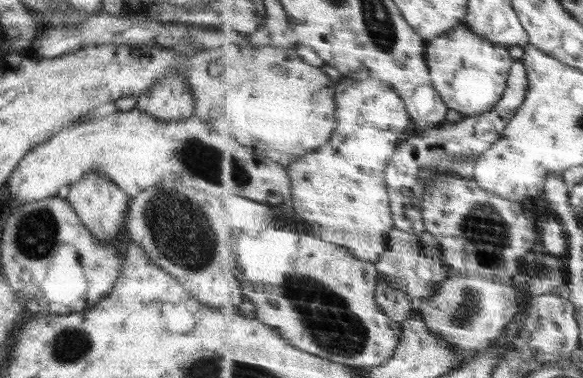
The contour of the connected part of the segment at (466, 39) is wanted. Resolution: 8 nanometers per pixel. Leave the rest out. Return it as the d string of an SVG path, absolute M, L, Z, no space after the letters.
M468 21L442 34L440 39L430 41L428 43L427 59L432 81L448 107L459 111L463 117L481 116L494 110L496 105L499 105L500 99L504 97L504 93L508 89L511 71L517 59L512 56L510 46L492 42L490 38L486 38L486 36L478 34L476 30L472 30L472 26L468 26L466 22Z

